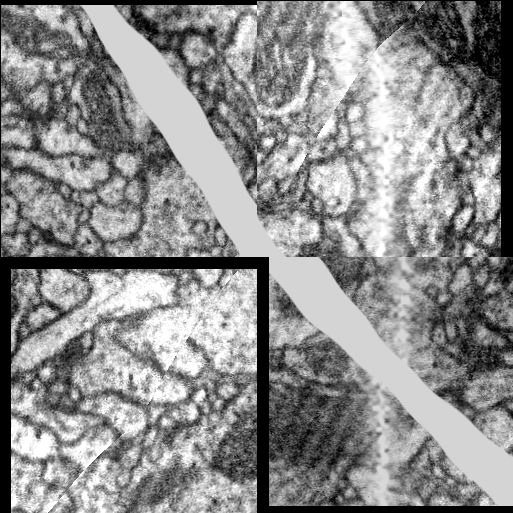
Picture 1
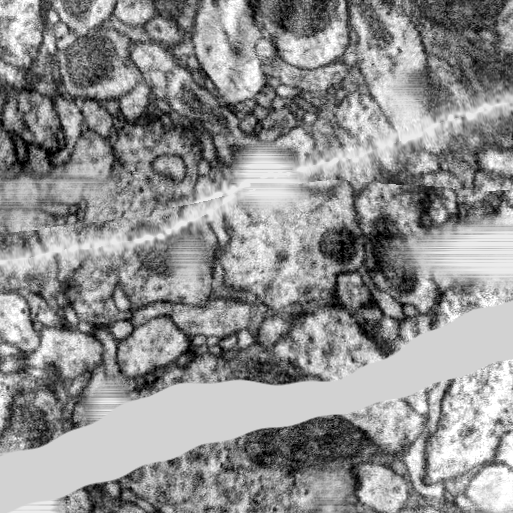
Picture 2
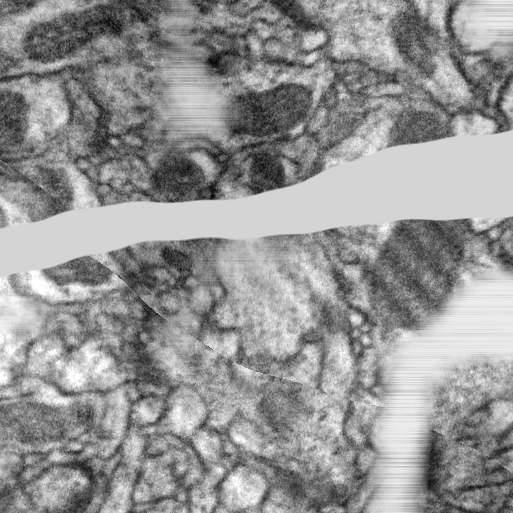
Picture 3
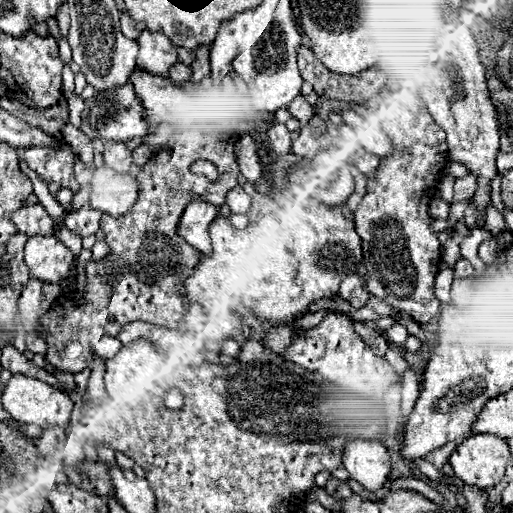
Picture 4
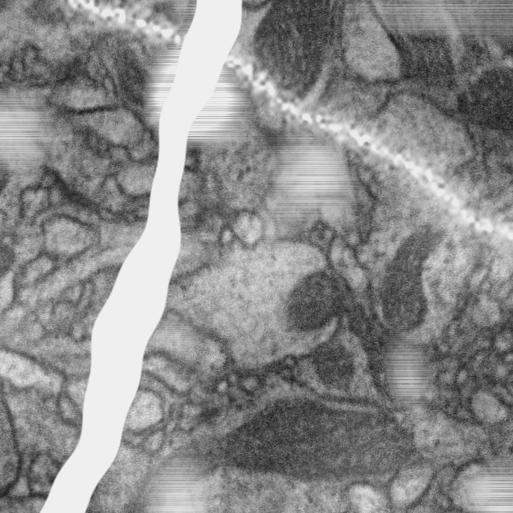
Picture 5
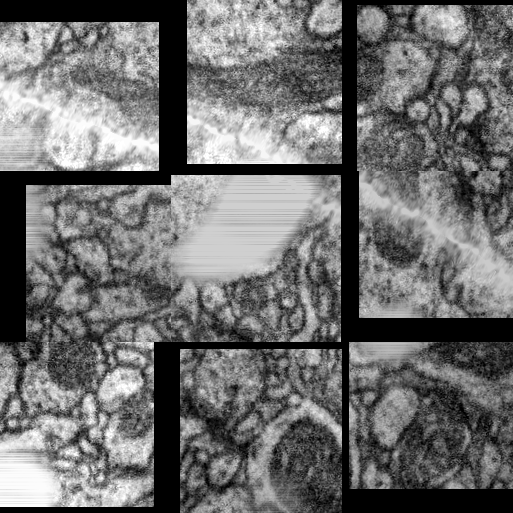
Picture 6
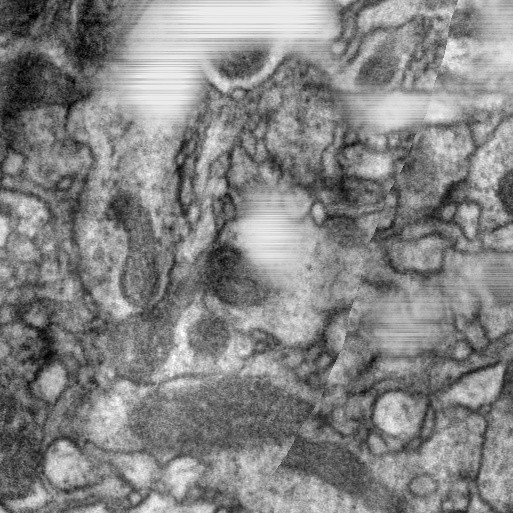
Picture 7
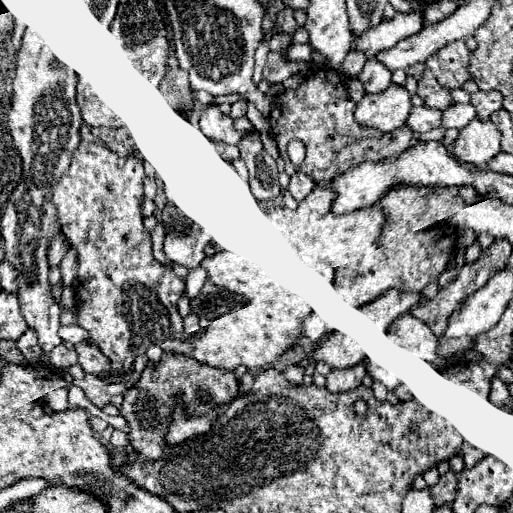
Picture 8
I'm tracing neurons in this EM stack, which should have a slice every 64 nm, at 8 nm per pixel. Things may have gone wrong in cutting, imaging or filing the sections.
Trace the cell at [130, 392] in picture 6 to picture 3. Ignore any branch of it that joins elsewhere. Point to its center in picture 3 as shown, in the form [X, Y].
[118, 502]

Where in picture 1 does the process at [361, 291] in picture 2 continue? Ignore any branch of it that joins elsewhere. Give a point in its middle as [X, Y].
[337, 228]

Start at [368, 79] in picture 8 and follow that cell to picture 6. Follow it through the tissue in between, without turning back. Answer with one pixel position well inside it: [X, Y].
[129, 355]

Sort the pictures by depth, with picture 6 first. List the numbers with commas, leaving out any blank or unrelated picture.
6, 7, 5, 1, 8, 3, 4, 2

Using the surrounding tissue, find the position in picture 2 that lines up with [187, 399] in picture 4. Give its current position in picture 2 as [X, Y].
[209, 449]

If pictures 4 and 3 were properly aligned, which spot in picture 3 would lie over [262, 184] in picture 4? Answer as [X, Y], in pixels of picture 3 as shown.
[182, 265]

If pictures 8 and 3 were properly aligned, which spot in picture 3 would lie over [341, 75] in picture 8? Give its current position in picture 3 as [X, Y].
[142, 376]

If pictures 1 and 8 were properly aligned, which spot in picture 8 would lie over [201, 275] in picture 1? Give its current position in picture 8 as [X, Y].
[313, 189]

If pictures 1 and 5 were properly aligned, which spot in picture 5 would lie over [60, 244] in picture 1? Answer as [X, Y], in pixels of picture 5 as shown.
[81, 198]

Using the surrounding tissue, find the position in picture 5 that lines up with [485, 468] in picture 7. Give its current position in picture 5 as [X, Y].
[11, 451]

